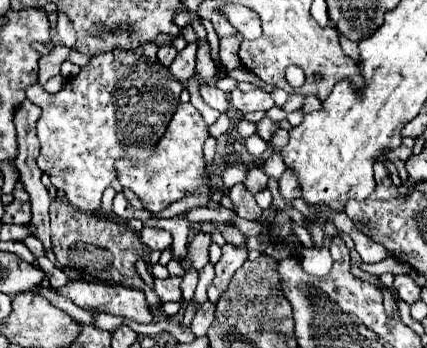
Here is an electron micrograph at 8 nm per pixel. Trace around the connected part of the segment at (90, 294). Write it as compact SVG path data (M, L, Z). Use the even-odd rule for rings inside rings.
M69 281L59 293L67 295L77 307L85 311L101 311L119 315L137 323L151 323L153 313L145 303L145 293L141 289L131 289L123 285L91 283L91 281Z

